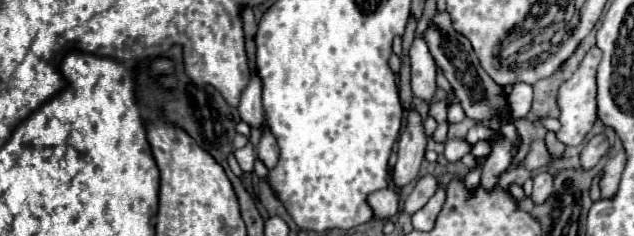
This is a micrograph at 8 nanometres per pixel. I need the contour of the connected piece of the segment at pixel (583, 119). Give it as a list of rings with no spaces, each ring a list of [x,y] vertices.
[[[593,47],[585,59],[581,61],[579,69],[559,87],[559,109],[561,109],[561,131],[557,133],[557,139],[565,145],[581,145],[585,135],[589,133],[591,125],[597,119],[597,105],[595,105],[595,73],[601,63],[601,51]]]

